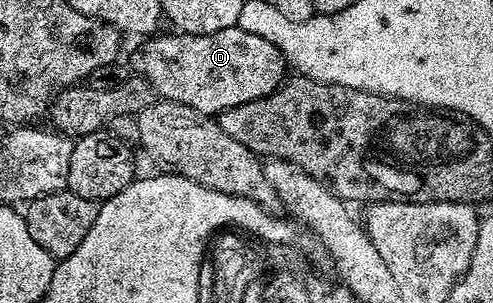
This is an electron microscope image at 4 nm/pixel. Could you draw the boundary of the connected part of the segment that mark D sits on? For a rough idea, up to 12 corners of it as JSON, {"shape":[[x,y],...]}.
{"shape":[[228,27],[154,34],[136,74],[216,117],[287,78],[281,50]]}

